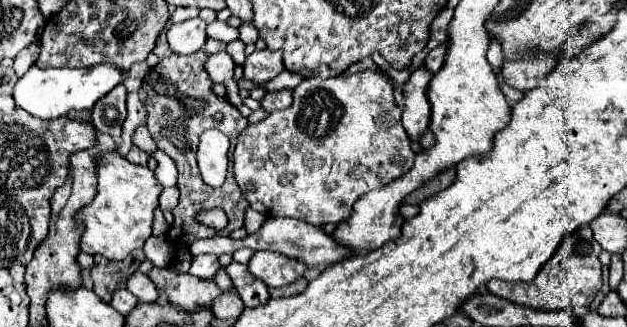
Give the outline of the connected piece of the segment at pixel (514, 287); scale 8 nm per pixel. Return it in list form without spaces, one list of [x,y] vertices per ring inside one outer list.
[[[583,226],[563,238],[555,254],[543,264],[543,268],[531,282],[505,282],[495,278],[487,282],[487,290],[535,310],[563,310],[571,304],[573,308],[585,308],[591,304],[595,292],[601,288],[601,262],[597,260],[599,252],[601,246],[593,240],[591,228]]]

